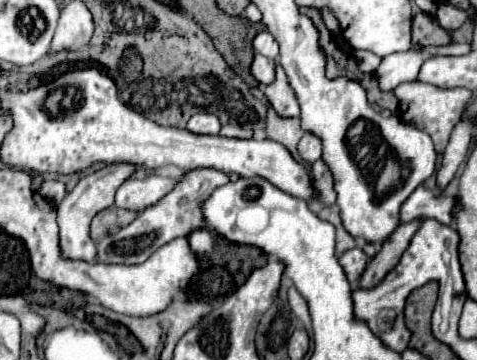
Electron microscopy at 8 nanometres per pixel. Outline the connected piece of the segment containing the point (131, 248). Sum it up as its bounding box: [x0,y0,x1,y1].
[96,167,230,263]

